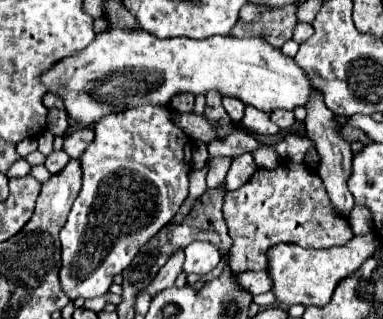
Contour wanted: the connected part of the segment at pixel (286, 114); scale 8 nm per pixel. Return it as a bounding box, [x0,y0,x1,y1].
[271,110,295,130]

